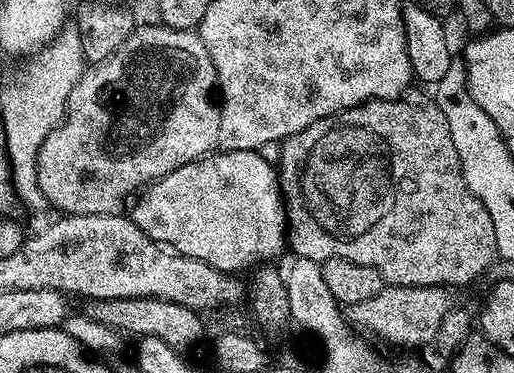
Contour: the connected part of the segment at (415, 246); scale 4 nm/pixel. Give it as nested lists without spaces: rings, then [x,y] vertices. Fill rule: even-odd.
[[[408,99],[367,100],[364,104],[310,122],[306,130],[298,130],[298,134],[288,137],[281,143],[278,179],[280,195],[284,198],[286,244],[290,252],[292,248],[293,257],[312,259],[317,262],[330,258],[344,258],[346,262],[373,268],[388,286],[453,290],[452,288],[460,288],[463,284],[474,283],[492,263],[493,265],[497,263],[494,222],[490,222],[490,214],[486,214],[486,206],[482,206],[482,202],[466,186],[466,178],[462,174],[462,162],[458,158],[458,150],[454,150],[454,138],[450,138],[450,126],[446,126],[446,118],[440,107],[436,105],[435,99]]]

